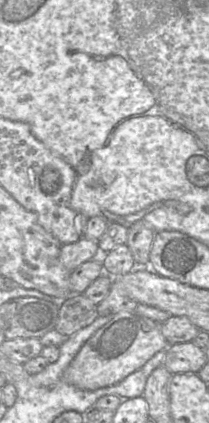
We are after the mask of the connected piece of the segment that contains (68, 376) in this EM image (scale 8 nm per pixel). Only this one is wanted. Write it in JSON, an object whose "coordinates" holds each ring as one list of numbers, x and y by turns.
{"coordinates":[[119,312,102,327,100,327,81,347,78,354,70,362,63,373,63,379,82,390,94,391,114,385,131,373,141,368,157,352,169,346,161,332,161,323,133,312]]}

